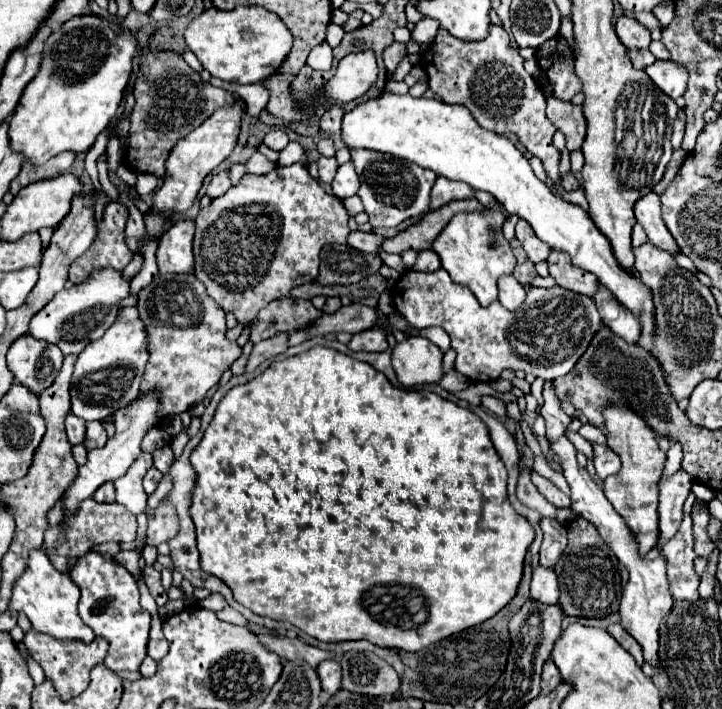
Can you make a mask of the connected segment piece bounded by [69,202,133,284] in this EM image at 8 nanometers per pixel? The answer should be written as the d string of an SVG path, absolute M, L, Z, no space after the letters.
M109 202L103 212L103 222L97 224L99 234L93 246L79 257L69 269L71 284L85 282L99 268L123 270L131 260L131 250L125 244L125 220L129 210L121 202Z

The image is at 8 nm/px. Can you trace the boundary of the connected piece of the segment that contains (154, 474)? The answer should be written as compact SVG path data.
M152 466L147 471L146 475L143 478L143 487L148 495L151 495L156 490L162 477L163 474L159 470L157 470L154 466Z

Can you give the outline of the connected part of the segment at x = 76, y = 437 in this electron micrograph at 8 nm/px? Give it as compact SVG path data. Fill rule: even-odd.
M69 412L69 416L65 418L65 428L67 428L67 436L71 444L81 444L85 438L85 422L81 422L81 418L77 418L75 414Z

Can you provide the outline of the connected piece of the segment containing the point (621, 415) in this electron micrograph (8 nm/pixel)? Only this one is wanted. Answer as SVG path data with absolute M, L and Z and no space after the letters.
M607 408L605 410L605 430L607 444L621 456L621 470L605 478L605 496L613 508L625 518L627 526L637 534L639 552L647 554L657 544L657 498L659 498L659 478L665 464L665 454L657 446L657 434L641 422L641 418L627 408Z

